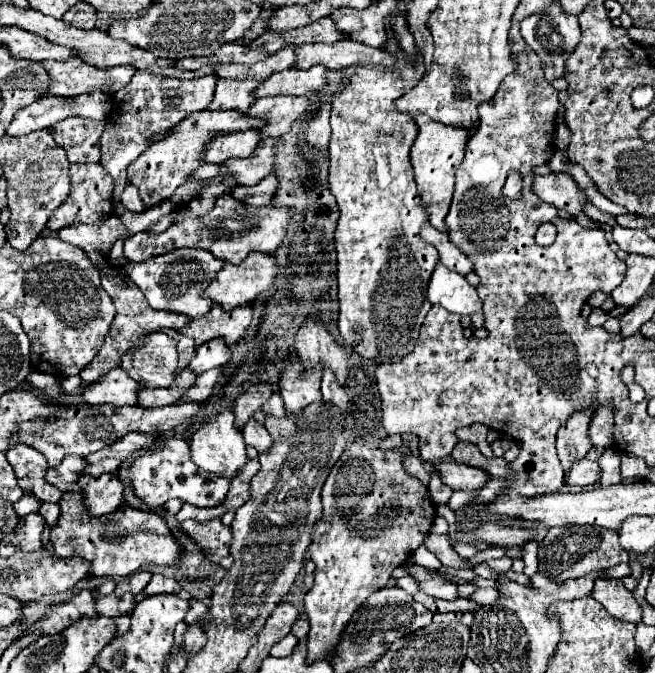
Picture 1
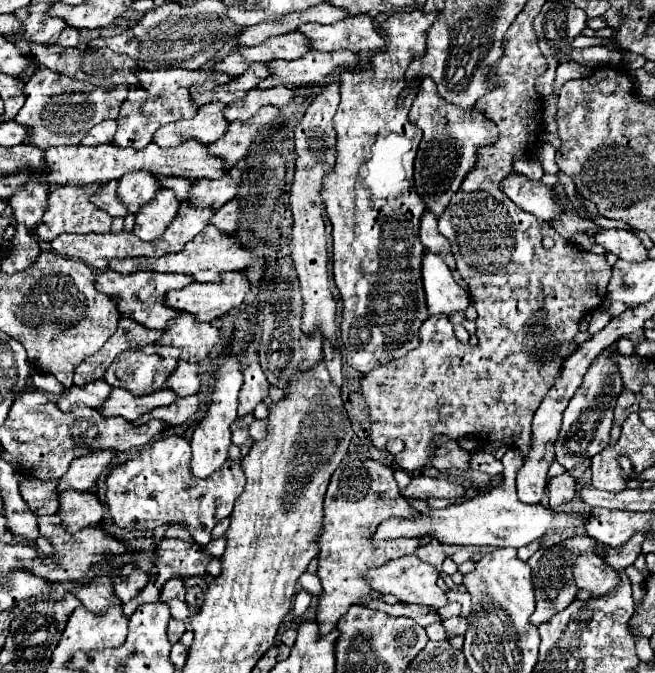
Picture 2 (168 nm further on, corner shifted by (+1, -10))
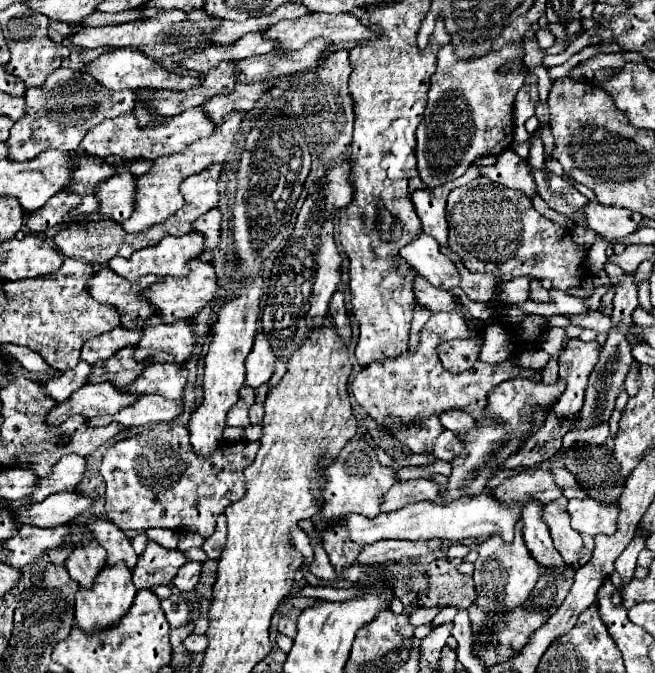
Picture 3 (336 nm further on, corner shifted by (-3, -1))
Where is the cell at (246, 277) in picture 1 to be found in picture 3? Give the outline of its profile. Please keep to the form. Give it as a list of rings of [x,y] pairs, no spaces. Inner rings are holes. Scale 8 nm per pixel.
[[[194,258],[192,262],[188,262],[188,266],[190,266],[188,276],[164,278],[164,280],[158,280],[156,284],[152,284],[150,288],[144,290],[144,298],[152,304],[152,308],[162,318],[162,322],[188,320],[192,316],[196,316],[208,302],[216,300],[220,296],[220,292],[222,292],[222,288],[216,284],[214,266],[210,262],[202,262],[202,260]]]

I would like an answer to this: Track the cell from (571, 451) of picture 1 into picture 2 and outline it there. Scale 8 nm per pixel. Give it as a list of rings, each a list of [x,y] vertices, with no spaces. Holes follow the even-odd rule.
[[[608,347],[604,349],[590,365],[588,373],[584,375],[582,385],[578,387],[576,395],[570,399],[564,417],[562,417],[562,427],[560,427],[560,435],[554,443],[556,449],[556,461],[570,471],[572,467],[576,467],[578,461],[586,461],[590,457],[594,457],[596,453],[600,453],[610,439],[610,429],[612,429],[612,417],[614,417],[614,407],[616,407],[616,397],[622,391],[622,379],[620,379],[620,371],[616,369],[616,365],[608,359],[608,355],[616,351],[616,347]]]

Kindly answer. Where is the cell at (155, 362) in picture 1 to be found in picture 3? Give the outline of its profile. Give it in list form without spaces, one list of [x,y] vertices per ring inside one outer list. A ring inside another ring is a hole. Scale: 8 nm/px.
[[[124,348],[116,352],[112,358],[104,362],[96,362],[92,366],[92,378],[88,384],[102,384],[102,382],[112,382],[114,386],[126,386],[130,384],[136,376],[144,372],[144,364],[136,362],[132,358],[134,348]]]

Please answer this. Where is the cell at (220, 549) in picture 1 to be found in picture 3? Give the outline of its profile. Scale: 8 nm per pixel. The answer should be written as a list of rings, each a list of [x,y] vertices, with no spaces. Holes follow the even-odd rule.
[[[148,542],[134,568],[134,586],[140,590],[152,588],[156,584],[170,584],[178,568],[186,562],[188,560],[182,550],[166,550],[156,542]]]

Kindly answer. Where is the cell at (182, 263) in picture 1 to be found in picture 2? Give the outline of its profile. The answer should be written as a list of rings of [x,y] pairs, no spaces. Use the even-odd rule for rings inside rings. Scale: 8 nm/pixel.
[[[108,269],[96,277],[96,289],[100,293],[118,297],[118,311],[122,315],[136,319],[138,323],[142,323],[148,329],[164,329],[164,327],[168,327],[168,323],[178,313],[182,313],[182,311],[172,311],[172,307],[168,307],[164,303],[164,295],[172,289],[184,289],[192,281],[194,279],[190,275],[180,275],[180,273],[152,273],[152,271],[146,273],[146,271],[140,271],[136,275],[120,275],[120,273]]]

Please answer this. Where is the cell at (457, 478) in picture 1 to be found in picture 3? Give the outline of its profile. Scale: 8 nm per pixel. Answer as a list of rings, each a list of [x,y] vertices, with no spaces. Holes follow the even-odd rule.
[[[418,478],[418,480],[402,480],[396,482],[386,494],[384,494],[384,502],[380,506],[382,512],[392,512],[392,510],[400,510],[406,504],[412,502],[420,502],[420,500],[432,500],[438,496],[438,486],[432,480],[426,478]]]

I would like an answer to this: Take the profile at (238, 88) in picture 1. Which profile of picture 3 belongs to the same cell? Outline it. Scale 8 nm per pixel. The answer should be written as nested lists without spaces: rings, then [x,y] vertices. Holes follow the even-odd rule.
[[[200,108],[186,110],[178,116],[164,118],[160,122],[148,122],[148,126],[140,126],[136,114],[124,114],[112,120],[100,122],[100,126],[94,126],[88,130],[80,146],[98,158],[108,158],[108,156],[120,156],[128,160],[154,160],[160,156],[170,156],[170,154],[180,154],[184,152],[194,140],[206,138],[214,132],[214,124],[204,116]]]

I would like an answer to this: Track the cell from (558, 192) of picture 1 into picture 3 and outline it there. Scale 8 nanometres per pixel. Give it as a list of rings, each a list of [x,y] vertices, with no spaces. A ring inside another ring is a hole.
[[[504,150],[504,154],[498,156],[498,162],[494,166],[480,168],[480,176],[486,176],[492,182],[504,184],[508,188],[520,190],[526,196],[532,196],[536,192],[536,184],[530,174],[530,166],[512,150]]]

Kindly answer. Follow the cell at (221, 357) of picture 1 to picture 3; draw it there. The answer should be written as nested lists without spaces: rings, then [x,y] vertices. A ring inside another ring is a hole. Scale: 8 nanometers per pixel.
[[[152,364],[132,384],[118,388],[118,390],[136,394],[136,396],[160,394],[164,398],[178,400],[178,398],[182,398],[186,378],[188,378],[188,370],[180,364]]]

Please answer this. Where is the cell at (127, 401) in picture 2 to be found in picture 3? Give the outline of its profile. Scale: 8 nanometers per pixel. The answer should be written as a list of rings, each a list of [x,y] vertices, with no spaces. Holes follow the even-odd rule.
[[[110,382],[94,384],[94,386],[86,384],[80,386],[80,390],[76,390],[68,400],[54,406],[48,412],[48,422],[58,426],[72,414],[80,414],[84,418],[94,418],[100,414],[116,414],[118,410],[130,406],[136,400],[138,398],[132,394],[118,392],[116,386],[112,386]]]

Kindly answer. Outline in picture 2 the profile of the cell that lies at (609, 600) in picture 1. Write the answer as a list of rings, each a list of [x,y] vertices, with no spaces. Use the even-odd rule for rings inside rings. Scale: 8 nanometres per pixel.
[[[582,553],[574,559],[574,575],[576,587],[592,593],[596,599],[620,587],[618,571],[612,571],[612,567],[608,567],[602,557],[594,553]]]

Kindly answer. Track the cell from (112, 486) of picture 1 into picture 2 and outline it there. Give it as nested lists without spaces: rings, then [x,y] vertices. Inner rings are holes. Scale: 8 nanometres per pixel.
[[[60,491],[60,515],[66,531],[76,533],[90,525],[98,525],[104,517],[104,505],[96,493],[82,491]]]

